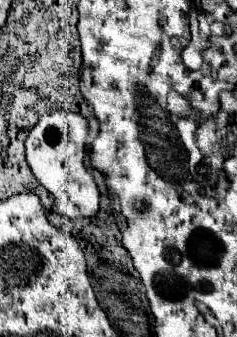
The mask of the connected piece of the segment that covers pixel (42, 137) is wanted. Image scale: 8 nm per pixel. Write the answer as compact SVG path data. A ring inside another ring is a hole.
M58 110L58 112L42 116L26 138L28 166L32 168L38 182L56 198L58 212L68 218L94 216L100 208L100 190L94 182L94 176L84 164L84 156L88 152L86 150L88 132L90 132L88 120L84 116Z

